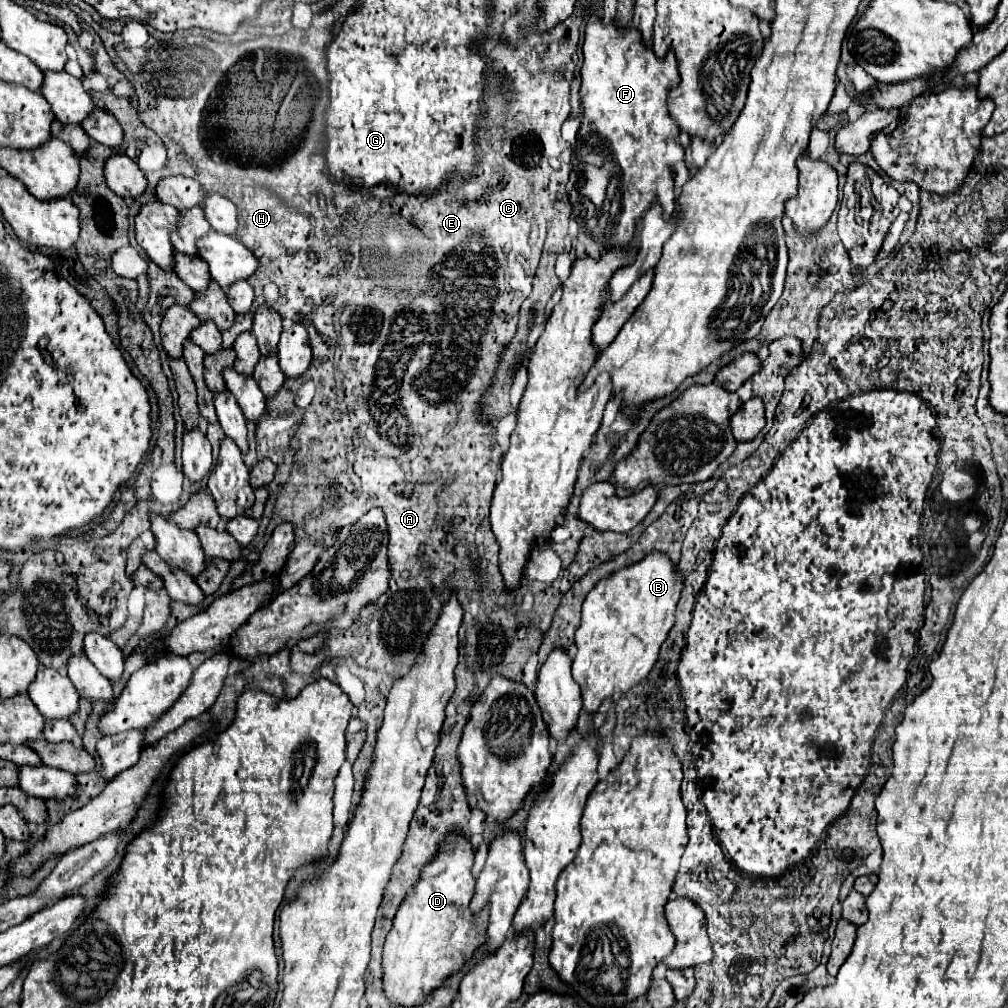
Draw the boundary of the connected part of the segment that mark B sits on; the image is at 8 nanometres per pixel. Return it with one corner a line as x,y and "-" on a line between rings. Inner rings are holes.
652,552
648,558
600,580
590,590
582,606
582,624
576,630
578,652
572,660
572,678
580,684
582,704
588,714
594,714
604,700
612,698
616,688
624,694
650,674
660,646
674,626
680,586
680,576
670,558

